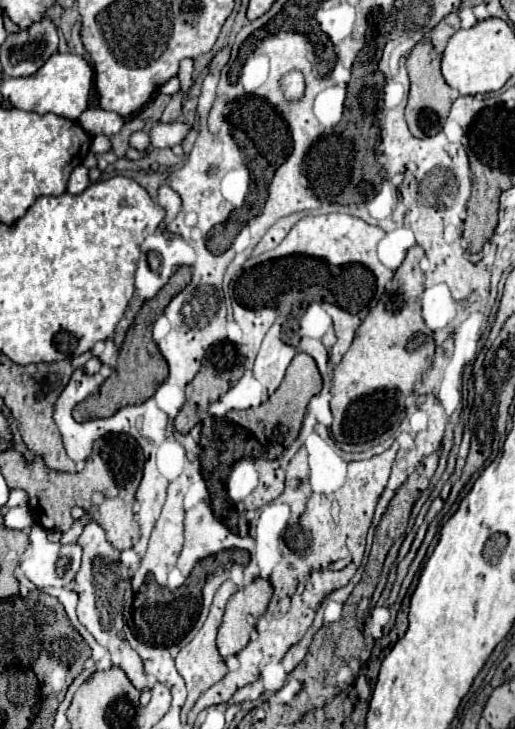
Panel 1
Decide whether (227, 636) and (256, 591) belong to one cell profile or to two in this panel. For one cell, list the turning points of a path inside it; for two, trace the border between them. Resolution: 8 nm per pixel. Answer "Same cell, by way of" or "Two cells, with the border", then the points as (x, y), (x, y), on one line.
Same cell, by way of (241, 614)

